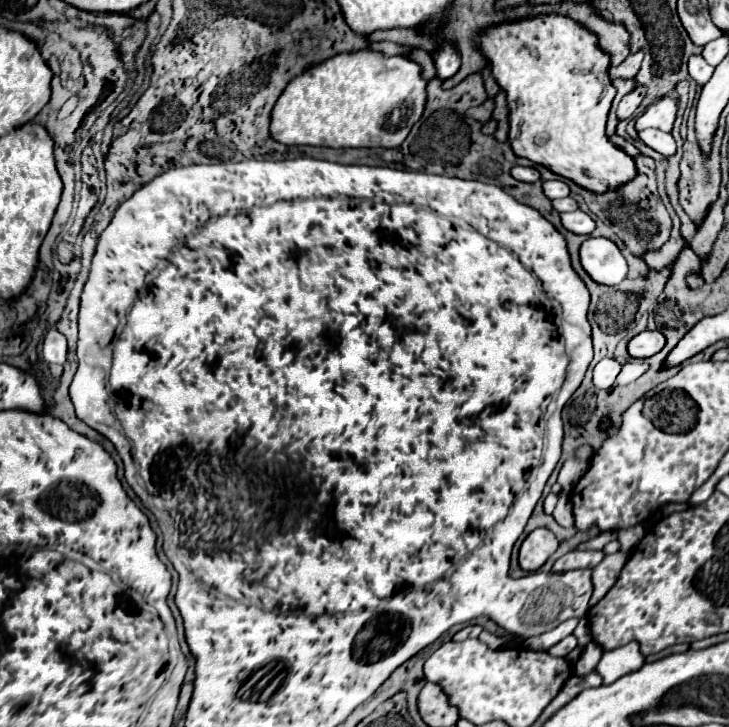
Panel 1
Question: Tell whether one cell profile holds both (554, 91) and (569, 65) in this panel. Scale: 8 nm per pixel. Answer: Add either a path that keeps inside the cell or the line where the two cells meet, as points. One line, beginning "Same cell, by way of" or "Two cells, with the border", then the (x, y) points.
Same cell, by way of (554, 89)

